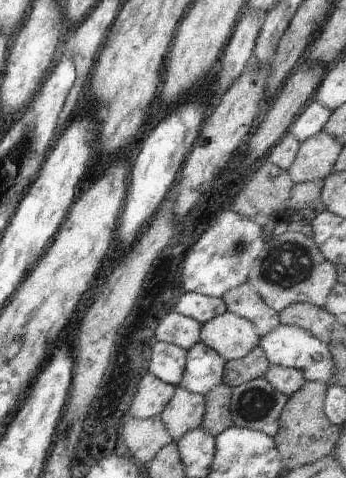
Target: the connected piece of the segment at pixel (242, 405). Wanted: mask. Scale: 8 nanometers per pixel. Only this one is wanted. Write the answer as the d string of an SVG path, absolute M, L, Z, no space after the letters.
M263 377L232 388L230 411L235 426L249 428L274 438L279 416L289 396L279 393Z

